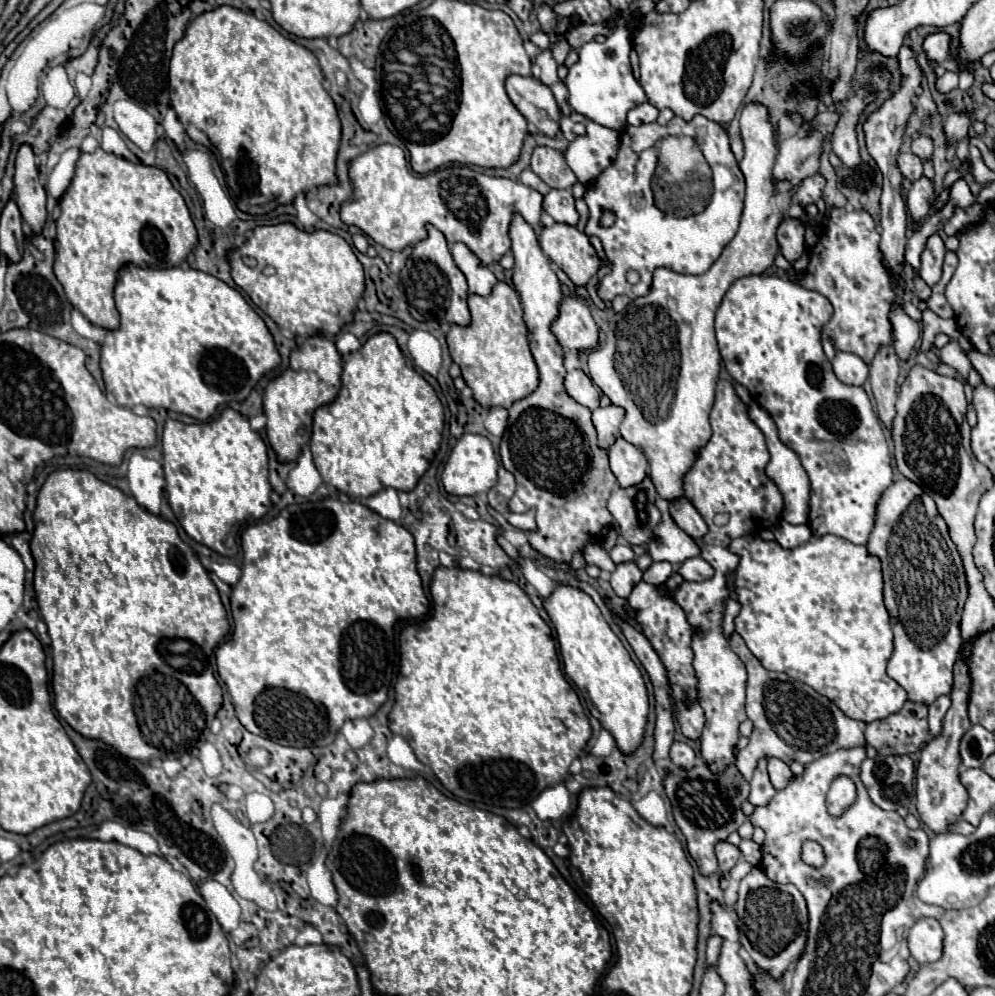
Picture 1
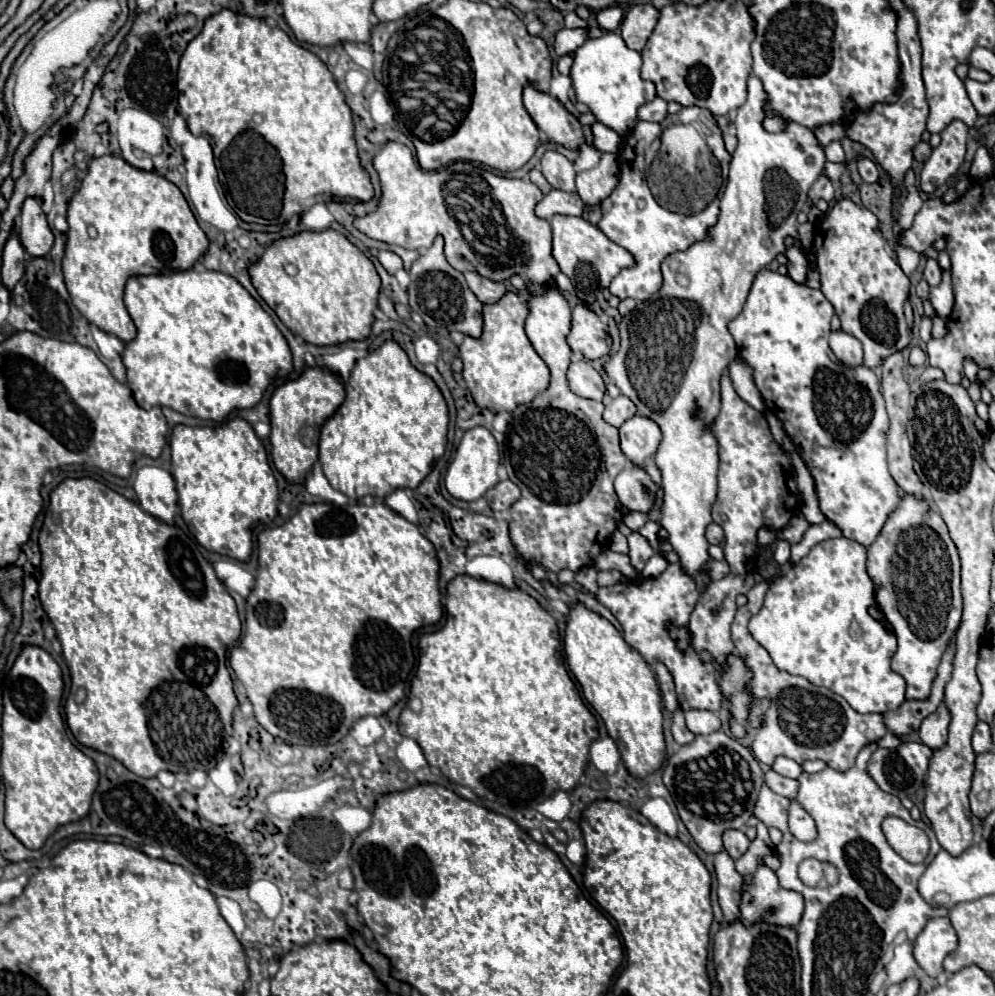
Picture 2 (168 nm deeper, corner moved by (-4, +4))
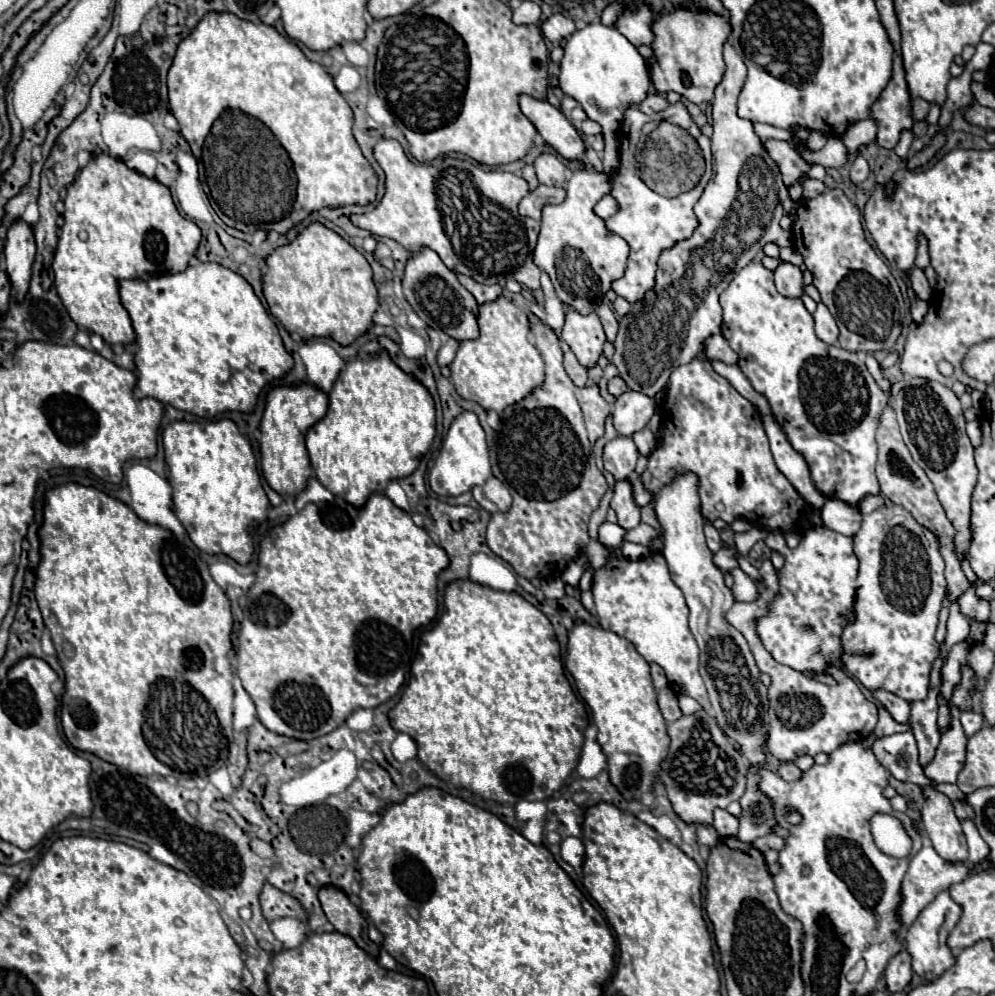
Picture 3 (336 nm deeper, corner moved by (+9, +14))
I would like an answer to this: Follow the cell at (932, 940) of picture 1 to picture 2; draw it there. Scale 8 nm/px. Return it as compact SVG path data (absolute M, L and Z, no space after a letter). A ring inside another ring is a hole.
M934 917L928 921L924 931L918 935L914 945L914 959L926 975L938 977L944 967L942 961L948 953L958 947L956 931L948 917Z

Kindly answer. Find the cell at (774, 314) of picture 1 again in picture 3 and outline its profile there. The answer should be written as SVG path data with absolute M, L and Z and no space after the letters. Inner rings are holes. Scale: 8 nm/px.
M749 263L741 269L721 293L719 301L723 307L723 337L739 355L739 367L751 381L753 389L769 401L773 417L785 431L793 449L805 457L815 487L827 499L839 499L855 509L859 509L867 495L879 495L881 491L875 477L875 429L887 403L887 395L867 371L865 355L829 351L829 345L815 335L813 315L805 309L803 301L799 297L785 297L777 293L773 285L773 271L765 269L761 263Z

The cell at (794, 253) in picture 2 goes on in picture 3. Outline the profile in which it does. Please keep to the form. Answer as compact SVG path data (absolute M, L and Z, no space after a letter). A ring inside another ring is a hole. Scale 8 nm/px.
M779 261L779 267L775 269L775 287L785 297L801 297L803 295L803 275L801 269L793 263Z

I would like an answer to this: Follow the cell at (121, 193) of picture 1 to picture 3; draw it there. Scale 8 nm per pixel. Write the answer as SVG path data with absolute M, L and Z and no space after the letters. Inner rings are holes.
M105 153L93 155L83 167L73 183L67 187L65 197L63 227L53 259L55 288L71 319L91 333L101 335L107 343L133 343L131 319L119 301L119 281L121 279L149 279L161 273L179 273L189 265L189 259L199 247L201 231L199 227L185 219L171 197L169 187L157 179L145 177L135 169L129 169L123 161L117 161Z

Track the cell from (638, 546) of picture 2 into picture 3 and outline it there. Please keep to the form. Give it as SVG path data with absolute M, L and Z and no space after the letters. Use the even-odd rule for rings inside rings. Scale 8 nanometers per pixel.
M617 481L615 483L615 495L611 499L611 509L617 513L617 523L623 529L635 529L641 523L639 507L633 501L633 491L631 483L627 481Z

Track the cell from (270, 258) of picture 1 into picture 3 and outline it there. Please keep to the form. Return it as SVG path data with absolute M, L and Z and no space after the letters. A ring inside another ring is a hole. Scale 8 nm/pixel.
M309 223L291 243L273 249L265 259L267 271L263 273L263 295L269 305L271 315L289 331L303 339L329 337L341 345L353 343L371 327L371 315L379 307L377 289L371 279L371 267L367 259L349 245L335 231L327 229L323 223Z

